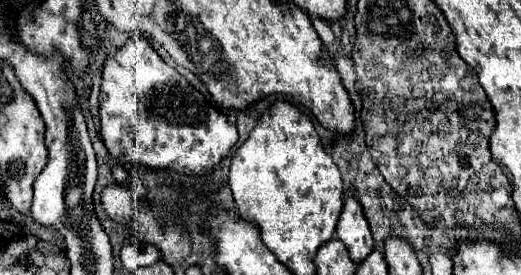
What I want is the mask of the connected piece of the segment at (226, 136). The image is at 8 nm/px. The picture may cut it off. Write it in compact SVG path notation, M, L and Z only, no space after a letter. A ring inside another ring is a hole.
M133 36L133 38L129 38L127 44L123 44L123 48L117 48L113 56L105 58L99 99L101 136L103 136L103 142L105 142L107 150L109 150L109 154L115 156L115 158L121 160L121 162L141 162L141 165L151 166L151 168L161 168L161 170L171 170L171 172L177 172L177 174L203 176L203 174L213 172L213 166L217 166L217 164L229 154L229 150L231 150L231 148L235 146L235 142L237 142L237 128L227 122L227 116L221 114L217 108L213 108L213 106L209 104L209 100L207 100L199 90L195 90L175 68L167 66L167 64L161 60L161 56L155 54L155 50L151 48L151 44L149 44L143 36Z

